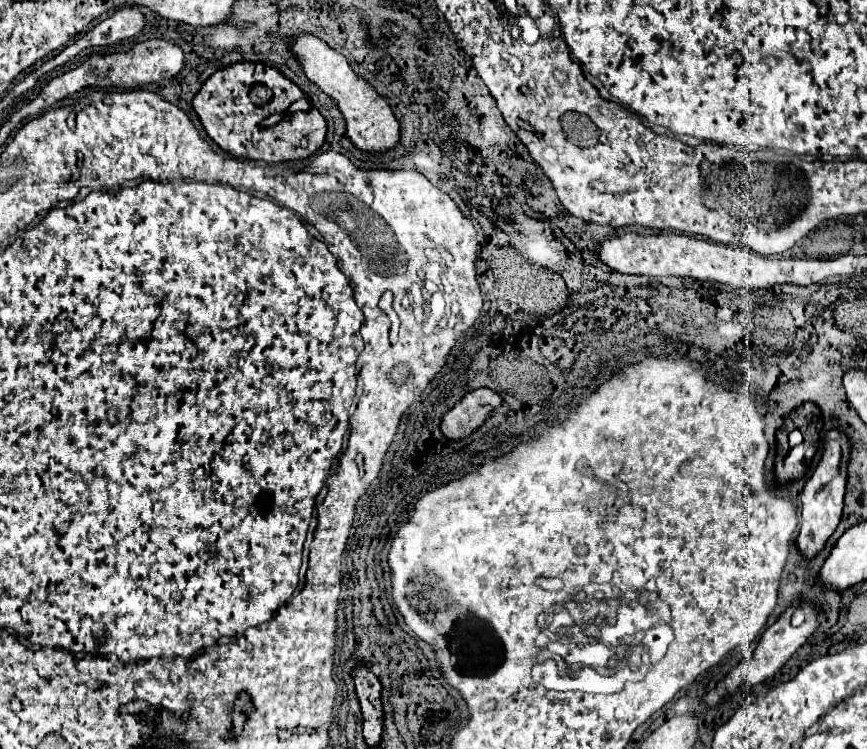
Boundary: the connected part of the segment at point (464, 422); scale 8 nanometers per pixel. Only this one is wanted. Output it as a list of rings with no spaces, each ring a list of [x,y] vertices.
[[[478,388],[464,394],[464,398],[444,414],[440,430],[446,438],[458,440],[482,426],[494,408],[502,404],[502,398],[490,388]]]

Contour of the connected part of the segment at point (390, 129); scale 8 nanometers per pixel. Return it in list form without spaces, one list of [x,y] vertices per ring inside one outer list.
[[[312,34],[294,36],[290,50],[294,58],[300,62],[306,78],[312,84],[316,84],[324,94],[332,96],[332,100],[336,102],[338,110],[346,120],[346,134],[358,150],[370,152],[370,154],[384,154],[398,144],[400,122],[392,114],[392,108],[388,106],[386,98],[376,94],[376,90],[350,68],[348,60],[342,54],[338,54],[324,40]]]

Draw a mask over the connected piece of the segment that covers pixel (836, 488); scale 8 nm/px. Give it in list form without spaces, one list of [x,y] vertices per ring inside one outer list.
[[[838,428],[826,432],[824,436],[824,452],[822,458],[814,470],[814,474],[808,478],[800,500],[802,500],[802,522],[800,522],[800,534],[798,534],[798,548],[806,558],[816,556],[830,534],[836,530],[842,508],[844,508],[844,492],[846,492],[846,466],[848,466],[848,452],[850,452],[850,440],[844,432]]]

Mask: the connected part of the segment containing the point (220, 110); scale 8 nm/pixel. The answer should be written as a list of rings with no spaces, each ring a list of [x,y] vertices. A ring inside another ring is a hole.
[[[238,62],[228,68],[214,72],[200,92],[194,96],[194,112],[198,114],[206,134],[226,152],[250,160],[262,162],[286,162],[302,160],[312,156],[326,140],[326,120],[316,108],[308,112],[296,112],[288,116],[292,102],[304,98],[304,92],[276,68],[260,62]],[[256,84],[264,84],[272,90],[272,98],[266,104],[254,104],[250,100],[250,90]],[[270,114],[282,114],[282,122],[272,128],[260,128],[258,124]]]

